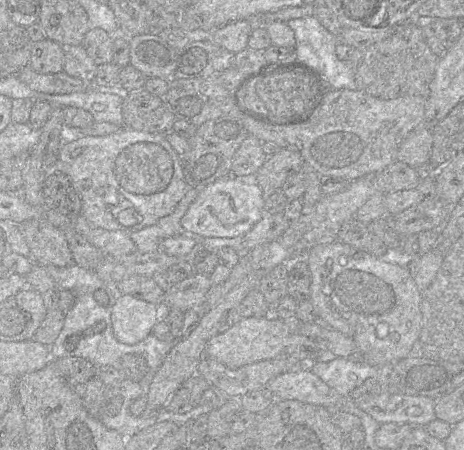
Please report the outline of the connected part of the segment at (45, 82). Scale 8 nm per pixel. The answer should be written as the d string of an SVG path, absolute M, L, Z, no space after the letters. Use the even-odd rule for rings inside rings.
M29 65L19 72L18 77L31 89L45 94L84 92L93 86L92 81L72 77L64 71L51 74L38 73Z

